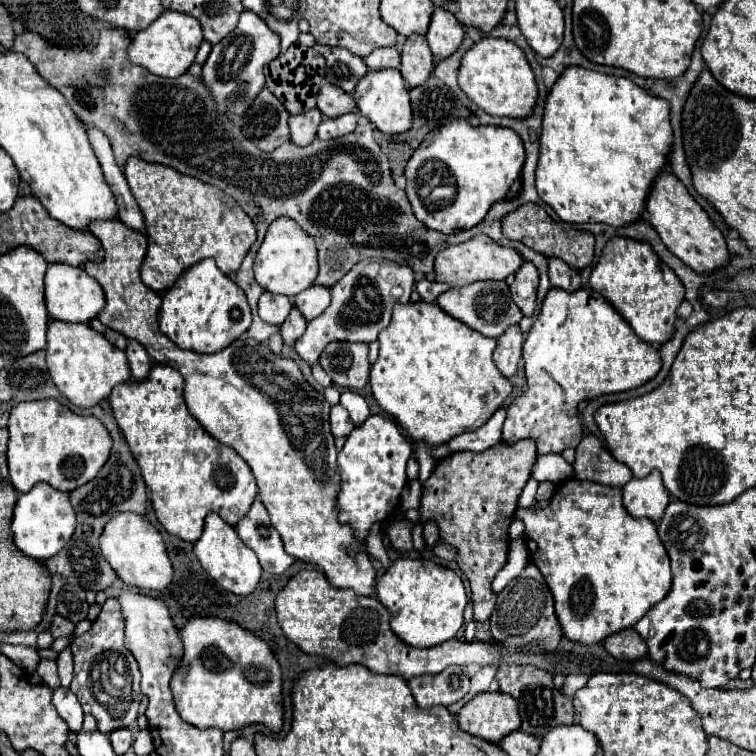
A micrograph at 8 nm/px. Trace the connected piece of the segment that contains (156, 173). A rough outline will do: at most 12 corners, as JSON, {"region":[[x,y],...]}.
{"region":[[127,160],[147,220],[141,278],[167,292],[191,264],[225,274],[257,240],[229,194]]}

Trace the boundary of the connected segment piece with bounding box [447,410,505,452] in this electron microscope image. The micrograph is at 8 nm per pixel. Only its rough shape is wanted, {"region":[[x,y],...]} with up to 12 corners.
{"region":[[505,410],[447,442],[451,452],[483,452],[501,442]]}

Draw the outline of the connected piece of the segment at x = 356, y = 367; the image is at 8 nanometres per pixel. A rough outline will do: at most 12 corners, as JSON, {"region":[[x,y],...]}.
{"region":[[335,342],[321,368],[341,388],[369,382],[369,346]]}

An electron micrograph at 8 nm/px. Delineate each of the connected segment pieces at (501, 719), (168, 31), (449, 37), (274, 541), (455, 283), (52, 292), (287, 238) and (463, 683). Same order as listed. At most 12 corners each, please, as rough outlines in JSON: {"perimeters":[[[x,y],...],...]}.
{"perimeters":[[[479,694],[461,708],[467,734],[499,744],[519,728],[517,702]],[[165,10],[135,34],[131,62],[179,78],[195,62],[197,18]],[[435,8],[427,42],[437,60],[447,60],[463,42],[457,18]],[[255,498],[235,526],[261,568],[283,574],[295,558],[283,550],[279,532]],[[485,234],[445,248],[435,280],[505,280],[523,258]],[[49,264],[53,320],[89,324],[105,306],[83,268]],[[291,218],[269,226],[255,280],[293,298],[315,284],[313,238]],[[459,666],[411,678],[421,708],[451,706],[469,692]]]}

